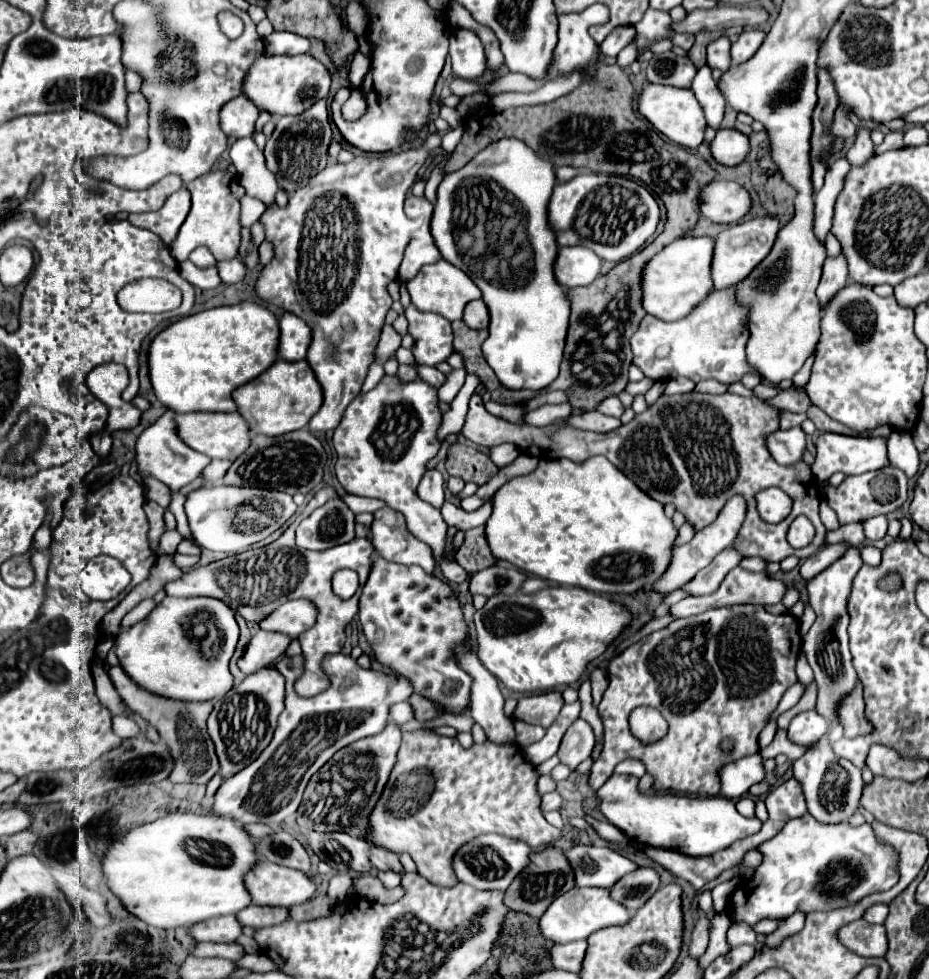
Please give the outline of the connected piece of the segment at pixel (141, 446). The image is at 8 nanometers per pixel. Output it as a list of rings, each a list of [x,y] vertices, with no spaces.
[[[165,412],[153,426],[149,426],[137,440],[137,466],[139,466],[139,474],[143,478],[155,478],[159,482],[163,482],[169,490],[177,492],[179,488],[183,488],[185,484],[193,482],[203,468],[211,462],[209,456],[203,456],[195,450],[191,450],[187,444],[181,442],[181,438],[177,436],[177,428],[175,428],[175,412]]]

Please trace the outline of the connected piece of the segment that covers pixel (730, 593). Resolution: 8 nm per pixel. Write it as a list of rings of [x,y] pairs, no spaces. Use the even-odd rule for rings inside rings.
[[[741,566],[733,568],[725,580],[721,582],[719,590],[709,594],[709,596],[693,596],[693,598],[685,598],[681,600],[679,604],[671,606],[671,614],[675,614],[677,618],[689,618],[689,616],[695,616],[695,614],[701,614],[705,610],[711,610],[711,608],[723,608],[723,606],[735,606],[735,604],[779,604],[781,598],[785,594],[785,584],[781,580],[775,580],[763,572],[749,572],[749,570],[743,570]]]

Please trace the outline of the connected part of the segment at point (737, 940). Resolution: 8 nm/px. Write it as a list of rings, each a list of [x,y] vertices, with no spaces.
[[[735,924],[735,926],[731,926],[729,930],[727,930],[727,938],[729,938],[729,944],[731,946],[739,946],[739,944],[751,944],[757,952],[761,952],[763,950],[763,946],[757,942],[757,936],[755,936],[755,932],[753,932],[753,928],[751,926],[747,926],[747,924]]]

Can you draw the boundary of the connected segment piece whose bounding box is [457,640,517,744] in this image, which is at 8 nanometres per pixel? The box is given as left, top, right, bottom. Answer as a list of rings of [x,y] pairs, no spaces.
[[[465,640],[457,648],[457,656],[459,656],[459,664],[463,666],[463,670],[467,670],[473,676],[473,686],[471,686],[471,716],[473,716],[473,720],[485,730],[487,740],[491,740],[495,744],[517,744],[513,720],[503,714],[503,696],[499,692],[495,676],[491,676],[491,672],[487,672],[487,668],[483,668],[479,658],[473,654],[469,640]]]

